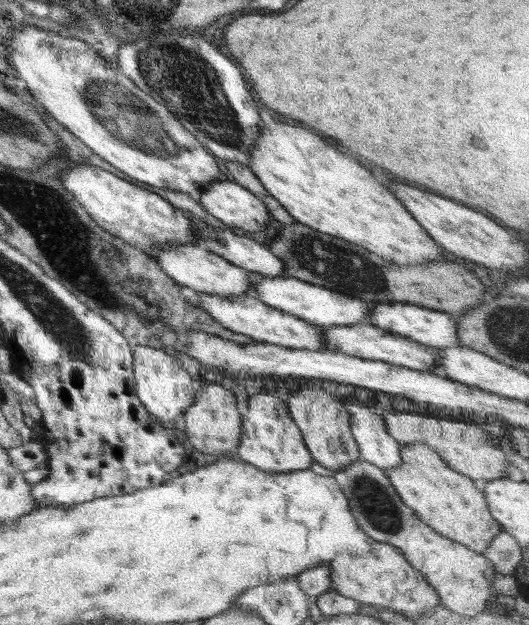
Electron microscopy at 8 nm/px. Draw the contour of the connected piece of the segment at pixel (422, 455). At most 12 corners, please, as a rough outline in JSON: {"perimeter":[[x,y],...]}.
{"perimeter":[[422,442],[385,474],[436,533],[482,554],[503,532],[482,487]]}

